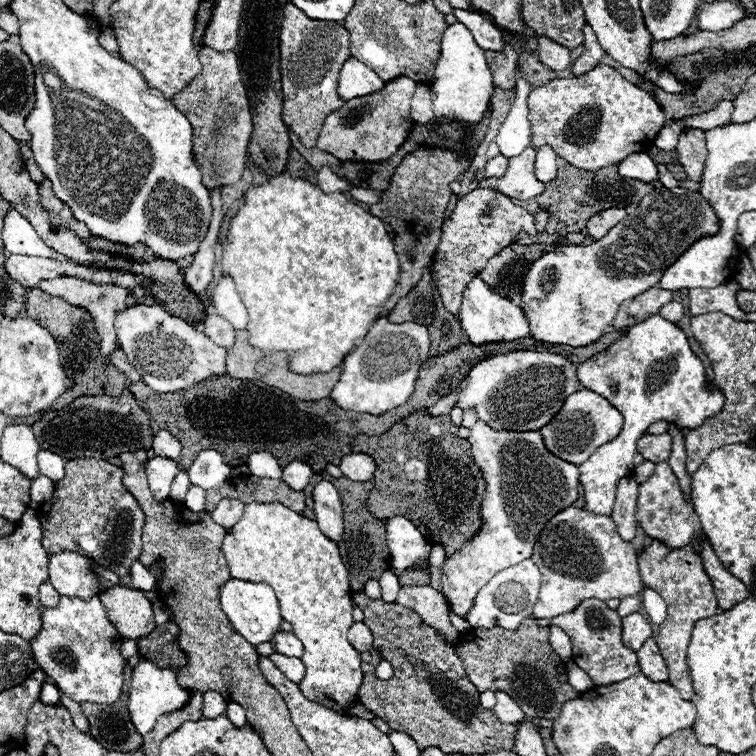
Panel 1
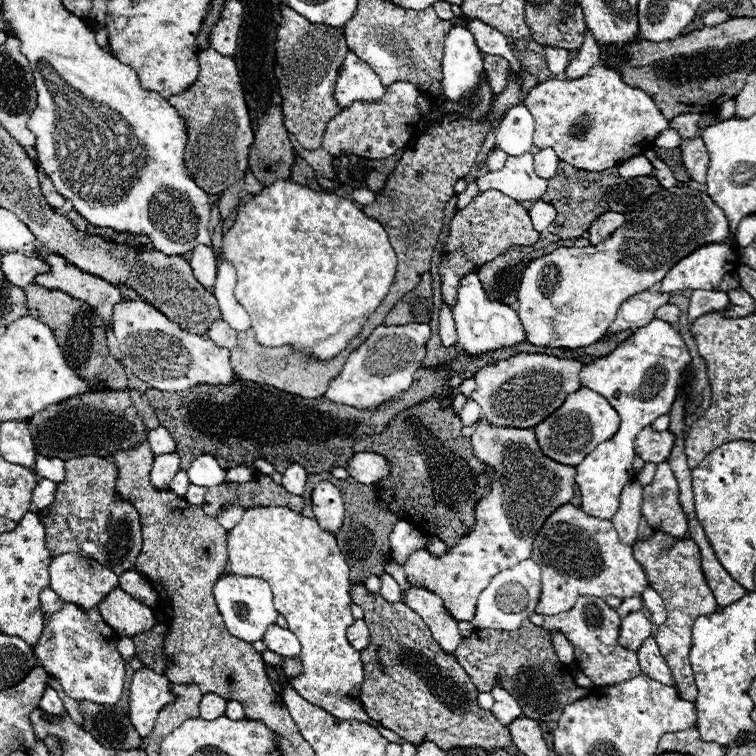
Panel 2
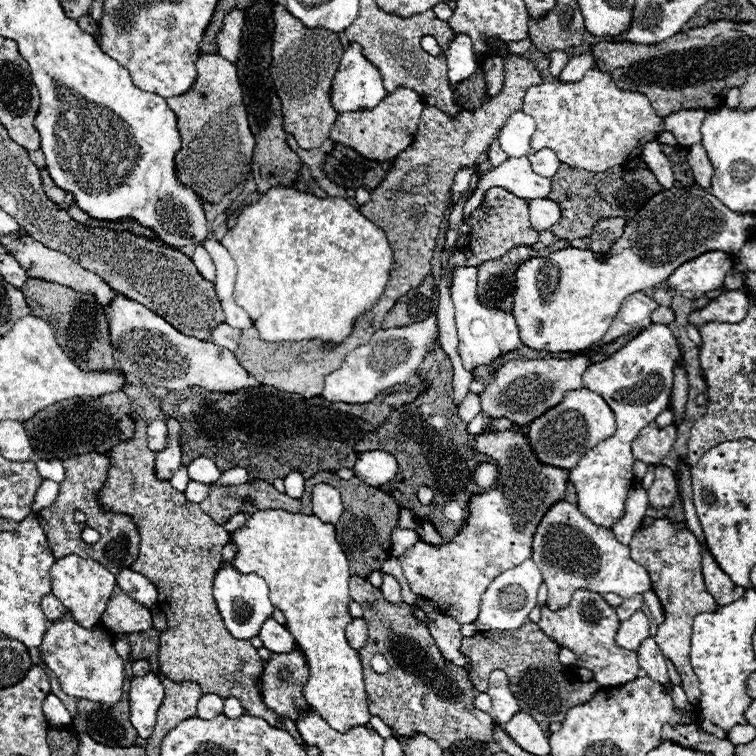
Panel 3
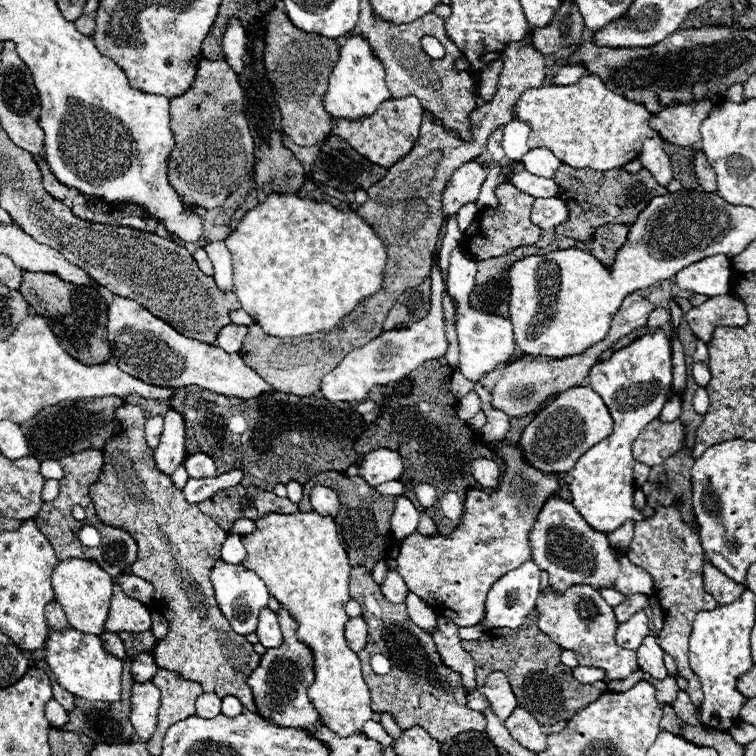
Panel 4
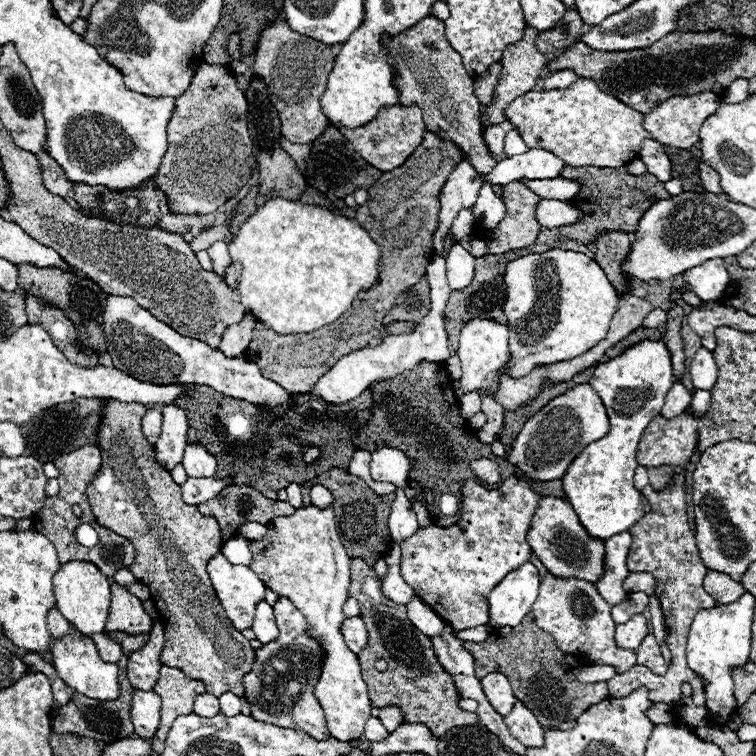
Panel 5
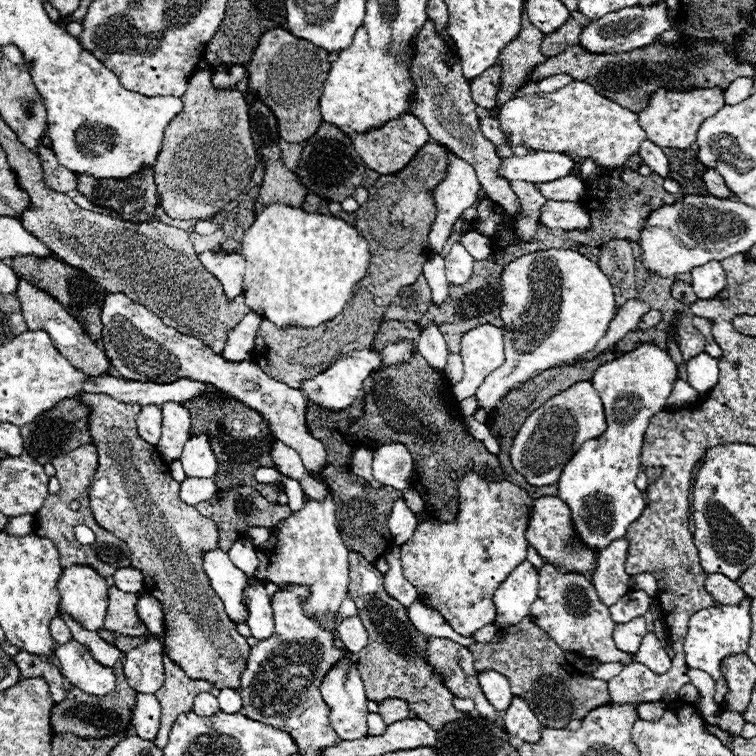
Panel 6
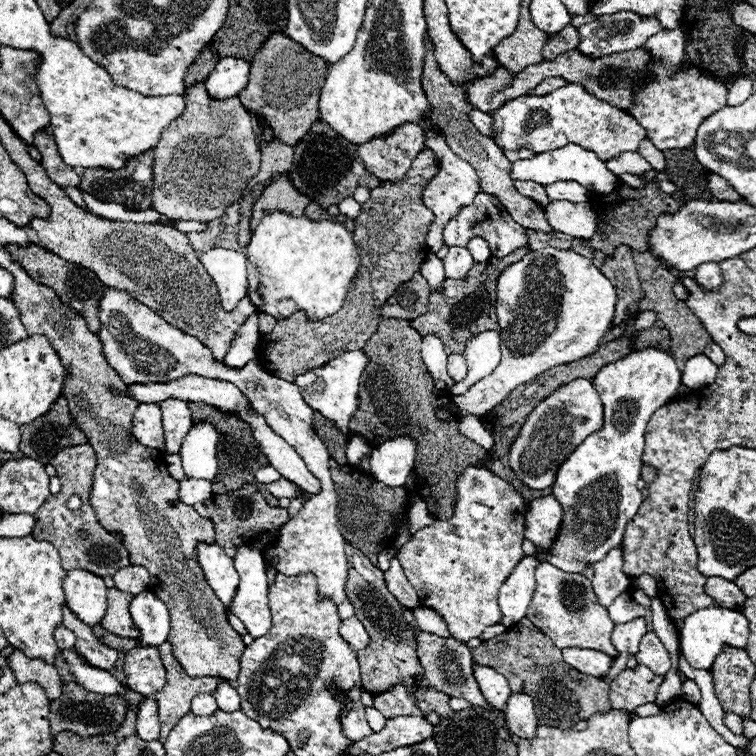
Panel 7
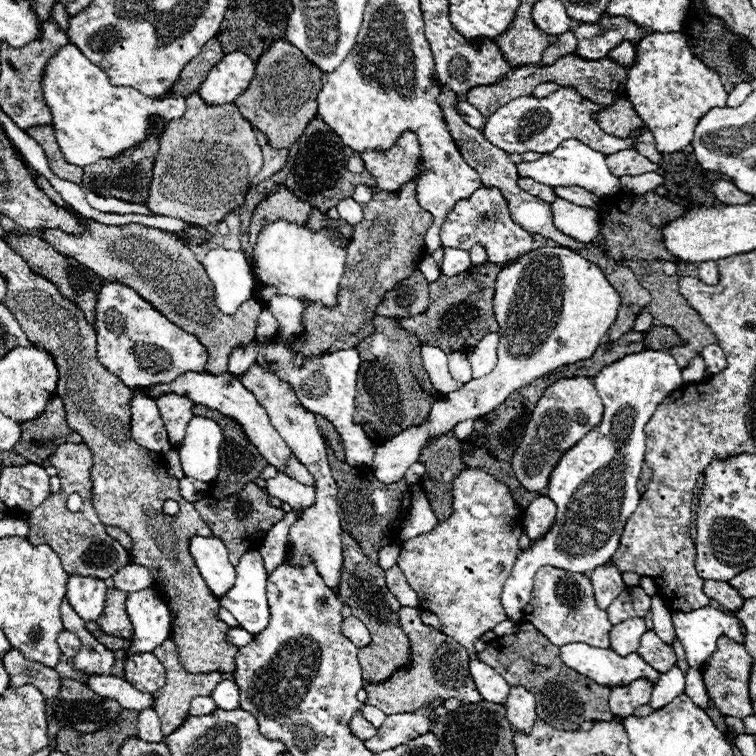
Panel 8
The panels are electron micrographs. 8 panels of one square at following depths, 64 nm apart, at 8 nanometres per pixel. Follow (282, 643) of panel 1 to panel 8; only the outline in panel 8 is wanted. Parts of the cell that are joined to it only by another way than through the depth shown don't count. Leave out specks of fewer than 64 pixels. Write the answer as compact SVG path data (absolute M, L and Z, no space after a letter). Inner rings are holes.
M248 550L246 554L242 554L235 570L236 584L226 594L226 598L220 598L220 606L226 608L240 622L240 626L244 630L248 630L252 636L256 636L262 630L266 630L266 626L270 622L270 608L268 608L268 600L266 600L266 580L268 580L268 576L266 576L264 560L262 560L260 552Z

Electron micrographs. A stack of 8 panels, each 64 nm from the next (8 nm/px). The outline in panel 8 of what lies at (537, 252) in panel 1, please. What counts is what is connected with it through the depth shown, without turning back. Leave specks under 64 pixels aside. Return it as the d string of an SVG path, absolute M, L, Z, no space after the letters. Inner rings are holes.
M514 260L504 264L492 264L486 262L482 266L472 266L466 274L460 276L442 276L436 284L430 284L430 304L424 314L412 316L412 318L400 318L398 324L404 330L410 330L412 334L418 334L418 340L430 342L438 348L442 348L446 354L462 352L466 354L478 338L482 338L488 332L498 332L498 324L494 320L492 300L494 300L494 282L498 276L498 270L510 266Z

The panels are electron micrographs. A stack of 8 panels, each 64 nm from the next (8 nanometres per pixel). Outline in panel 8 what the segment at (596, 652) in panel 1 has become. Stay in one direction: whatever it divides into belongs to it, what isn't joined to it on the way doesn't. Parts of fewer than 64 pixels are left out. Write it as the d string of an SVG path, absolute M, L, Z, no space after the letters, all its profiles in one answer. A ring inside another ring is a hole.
M542 566L536 572L532 600L524 610L524 620L534 624L558 648L574 642L596 648L610 648L612 624L608 620L608 614L596 606L592 582L584 574L566 572L554 566Z

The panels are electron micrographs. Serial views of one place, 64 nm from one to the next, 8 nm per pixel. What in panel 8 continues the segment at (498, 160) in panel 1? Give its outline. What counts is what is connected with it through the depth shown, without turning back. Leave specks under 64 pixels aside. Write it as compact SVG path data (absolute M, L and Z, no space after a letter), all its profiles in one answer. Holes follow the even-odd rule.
M460 100L460 102L458 102L458 112L462 114L462 118L466 118L466 122L468 122L470 126L474 126L474 128L478 128L478 130L484 130L486 118L484 118L474 106L470 106L466 100Z

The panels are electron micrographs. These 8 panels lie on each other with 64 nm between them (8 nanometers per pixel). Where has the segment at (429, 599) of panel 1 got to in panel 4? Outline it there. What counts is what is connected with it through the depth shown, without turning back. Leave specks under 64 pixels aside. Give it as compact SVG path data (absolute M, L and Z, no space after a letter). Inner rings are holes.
M436 618L436 630L432 634L438 654L442 654L442 662L450 666L452 670L458 670L462 674L462 682L466 682L466 690L474 692L476 682L474 682L474 660L466 650L460 646L460 636L458 636L458 626L450 618Z

